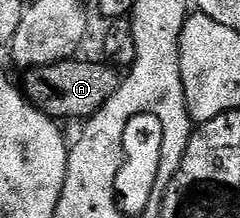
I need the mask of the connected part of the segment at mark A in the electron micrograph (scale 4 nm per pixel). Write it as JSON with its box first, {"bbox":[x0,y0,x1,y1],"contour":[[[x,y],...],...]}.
{"bbox":[25,57,121,121],"contour":[[[74,57],[44,67],[30,68],[26,72],[27,87],[25,86],[28,101],[56,121],[90,119],[99,112],[101,105],[105,105],[105,101],[109,101],[109,97],[113,97],[113,93],[117,93],[121,82],[120,72],[114,66],[98,62],[86,63],[81,57]]]}

